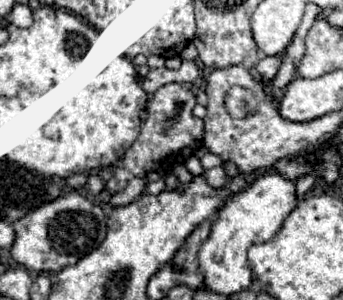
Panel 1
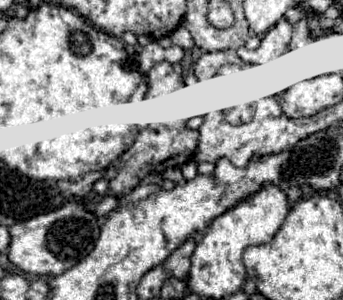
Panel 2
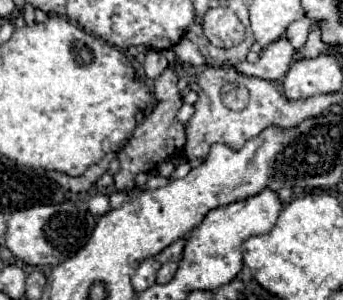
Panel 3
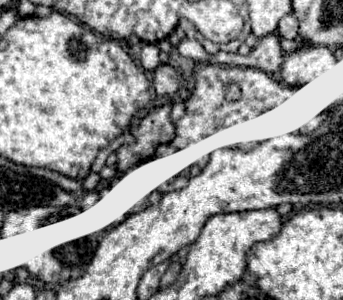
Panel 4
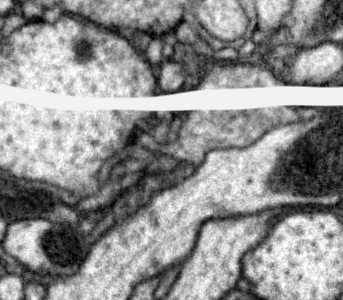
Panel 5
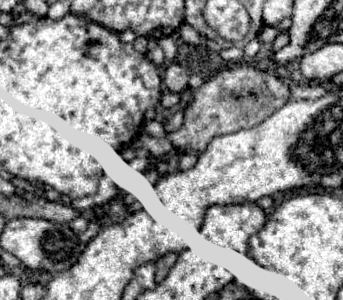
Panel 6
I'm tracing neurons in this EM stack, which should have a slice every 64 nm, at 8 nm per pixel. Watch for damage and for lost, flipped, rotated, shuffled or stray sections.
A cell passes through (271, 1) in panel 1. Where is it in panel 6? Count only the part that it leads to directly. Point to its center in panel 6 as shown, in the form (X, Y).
(280, 7)

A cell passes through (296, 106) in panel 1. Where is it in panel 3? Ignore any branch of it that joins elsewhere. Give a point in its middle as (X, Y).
(305, 79)

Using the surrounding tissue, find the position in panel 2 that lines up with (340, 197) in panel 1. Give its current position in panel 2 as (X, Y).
(338, 197)

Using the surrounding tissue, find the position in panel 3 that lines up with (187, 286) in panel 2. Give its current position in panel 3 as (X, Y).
(184, 274)

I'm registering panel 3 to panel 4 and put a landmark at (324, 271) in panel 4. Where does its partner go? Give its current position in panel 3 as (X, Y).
(318, 261)

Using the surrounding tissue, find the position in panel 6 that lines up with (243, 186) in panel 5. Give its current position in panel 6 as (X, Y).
(248, 171)

